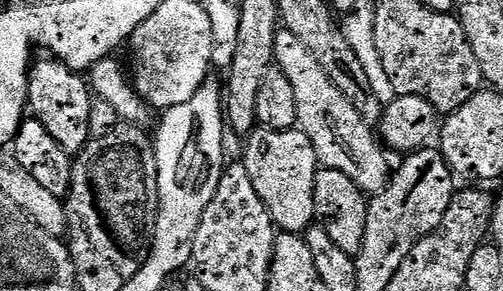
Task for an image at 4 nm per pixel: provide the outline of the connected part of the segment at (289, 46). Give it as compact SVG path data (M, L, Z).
M280 29L276 32L274 63L282 73L286 73L286 81L290 81L294 89L294 105L298 109L296 127L310 137L319 166L346 173L346 177L350 177L362 192L383 191L390 178L389 156L370 124L361 117L358 109L354 109L354 105L350 105L350 101L346 101L346 97L342 97L334 81L326 77L326 69L318 65L314 53L310 53L294 33Z

